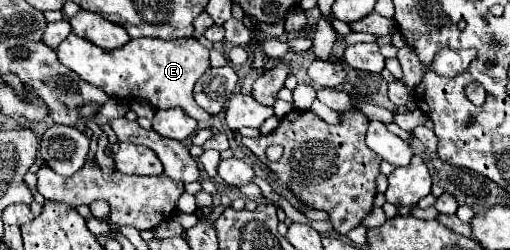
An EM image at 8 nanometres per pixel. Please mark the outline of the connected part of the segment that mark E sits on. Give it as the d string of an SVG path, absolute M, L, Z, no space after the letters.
M71 33L57 47L57 55L65 67L75 71L83 81L103 89L109 97L143 99L155 109L179 107L195 121L213 125L213 117L193 101L193 85L209 69L209 49L193 37L177 41L141 37L131 39L127 45L113 51L103 51L101 47Z

